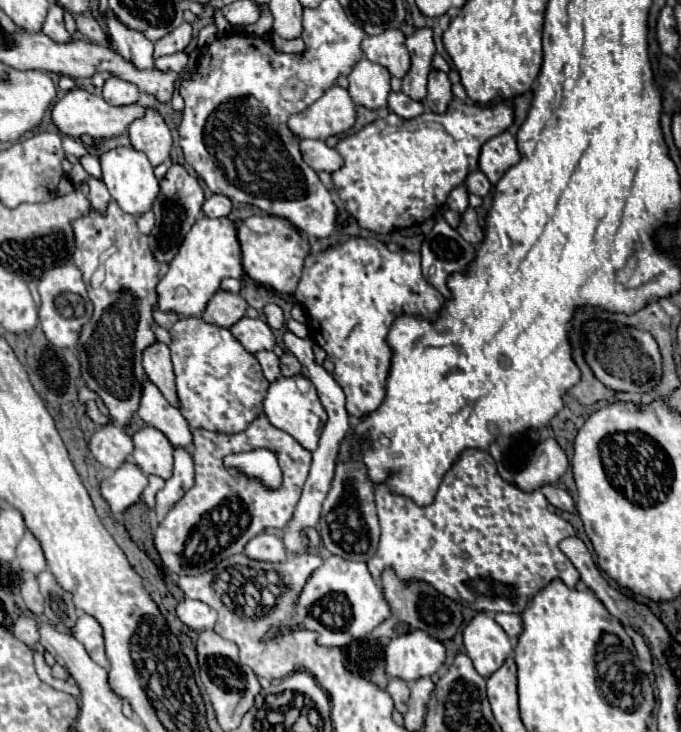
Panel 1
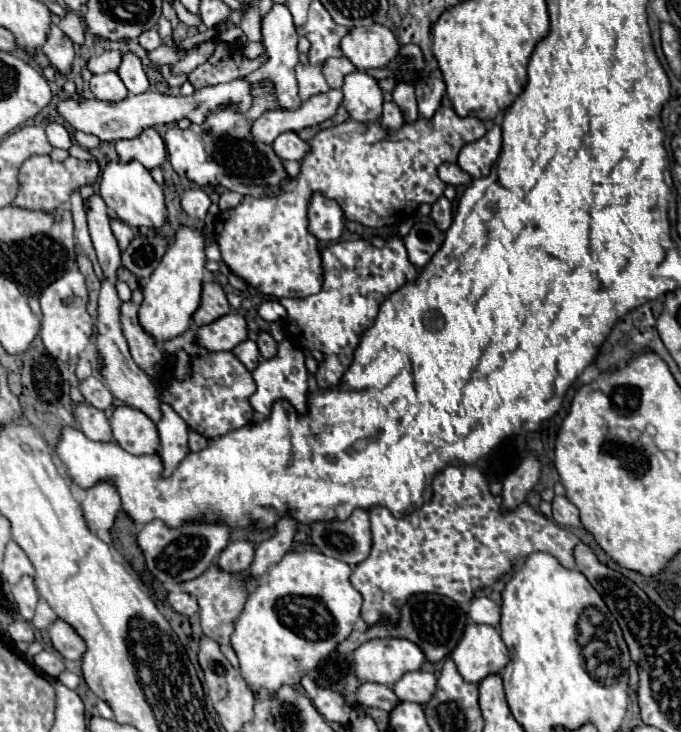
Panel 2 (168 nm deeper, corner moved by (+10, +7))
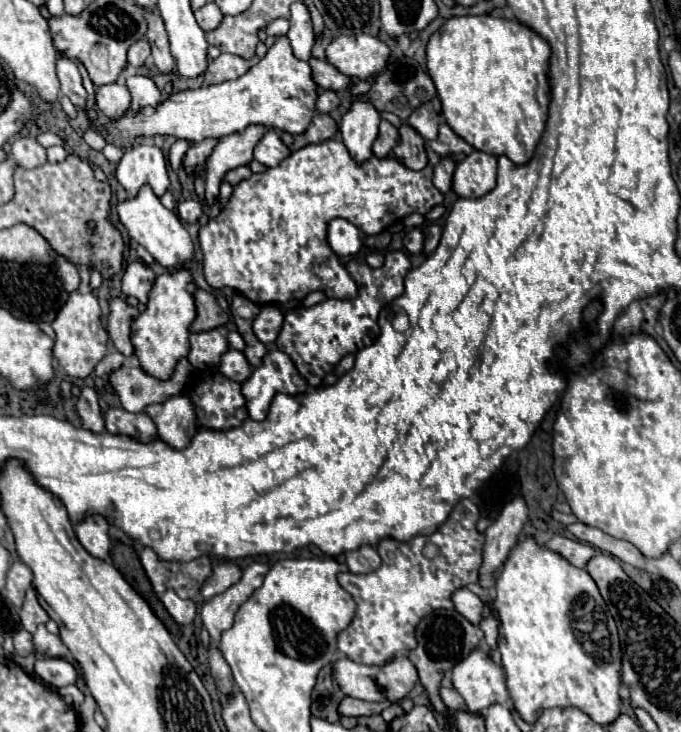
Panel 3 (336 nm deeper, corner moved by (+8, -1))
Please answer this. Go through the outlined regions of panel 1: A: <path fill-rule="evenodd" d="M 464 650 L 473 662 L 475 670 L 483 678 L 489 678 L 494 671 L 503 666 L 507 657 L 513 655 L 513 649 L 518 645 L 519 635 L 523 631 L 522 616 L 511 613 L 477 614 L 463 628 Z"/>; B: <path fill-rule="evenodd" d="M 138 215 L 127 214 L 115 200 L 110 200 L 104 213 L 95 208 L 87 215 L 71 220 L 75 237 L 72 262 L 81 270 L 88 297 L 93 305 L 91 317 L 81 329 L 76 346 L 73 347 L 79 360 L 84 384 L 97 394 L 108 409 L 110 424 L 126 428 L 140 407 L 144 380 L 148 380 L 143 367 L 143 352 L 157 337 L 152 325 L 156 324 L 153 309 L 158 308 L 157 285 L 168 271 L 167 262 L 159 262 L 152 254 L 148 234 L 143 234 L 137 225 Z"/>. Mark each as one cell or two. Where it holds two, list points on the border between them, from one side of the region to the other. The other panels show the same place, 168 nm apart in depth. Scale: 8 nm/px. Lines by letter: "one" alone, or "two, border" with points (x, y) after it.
A: two, border (492, 614), (492, 618), (502, 628), (513, 648)
B: one

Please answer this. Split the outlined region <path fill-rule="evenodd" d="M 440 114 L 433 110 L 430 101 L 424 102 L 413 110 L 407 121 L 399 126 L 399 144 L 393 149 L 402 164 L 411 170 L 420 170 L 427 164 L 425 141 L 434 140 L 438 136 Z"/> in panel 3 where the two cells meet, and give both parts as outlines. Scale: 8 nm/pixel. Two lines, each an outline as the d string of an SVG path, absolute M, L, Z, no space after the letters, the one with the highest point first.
M427 101L413 110L413 113L407 118L407 124L417 130L426 141L434 140L438 136L439 117L440 114L433 110L433 104Z
M407 121L401 122L399 126L399 144L393 149L392 155L395 155L402 164L407 165L411 170L420 170L427 164L427 155L425 151L425 139L423 139L417 130L413 129Z

